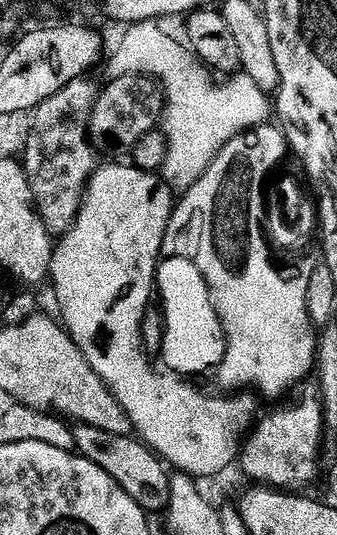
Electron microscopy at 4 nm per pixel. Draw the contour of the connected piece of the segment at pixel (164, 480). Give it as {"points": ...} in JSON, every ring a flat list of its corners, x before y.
{"points":[[78,424,72,429,76,451,85,456,91,462,99,465,104,472,111,474,115,482,119,482,122,490,146,513,154,514,160,510,168,509,169,506,169,481,170,469,164,460,142,442,136,435,120,436,119,434,107,434,95,426]]}

